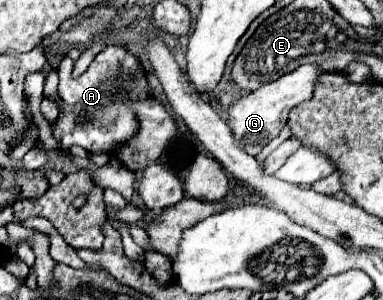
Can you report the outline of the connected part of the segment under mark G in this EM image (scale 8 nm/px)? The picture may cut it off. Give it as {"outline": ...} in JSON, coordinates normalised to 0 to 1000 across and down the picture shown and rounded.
{"outline":[[[783,217],[773,237],[747,243],[742,257],[689,277],[668,303],[611,330],[606,350],[595,357],[595,417],[606,423],[606,450],[616,477],[627,477],[627,490],[637,490],[648,517],[674,517],[684,490],[695,490],[715,457],[731,450],[736,423],[752,403],[752,370],[768,350],[809,330],[820,303],[820,270],[836,243],[841,230],[825,217]]]}

